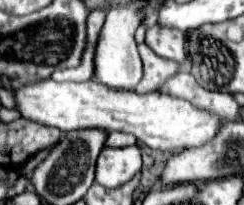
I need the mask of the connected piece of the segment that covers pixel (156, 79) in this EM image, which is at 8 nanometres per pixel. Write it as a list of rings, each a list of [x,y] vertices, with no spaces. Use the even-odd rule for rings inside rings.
[[[139,44],[139,54],[143,60],[143,80],[137,84],[139,94],[159,92],[161,86],[175,74],[179,74],[179,64],[157,56],[147,44]]]

